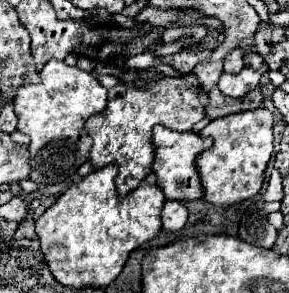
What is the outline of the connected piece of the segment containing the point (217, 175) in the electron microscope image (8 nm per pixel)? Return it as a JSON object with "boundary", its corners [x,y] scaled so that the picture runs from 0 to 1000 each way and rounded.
{"boundary":[[[924,372],[834,379],[723,413],[689,454],[696,468],[730,468],[737,502],[682,536],[682,577],[696,590],[696,625],[709,652],[709,686],[737,700],[792,706],[806,693],[869,679],[896,659],[924,549],[945,529],[945,392]]]}

